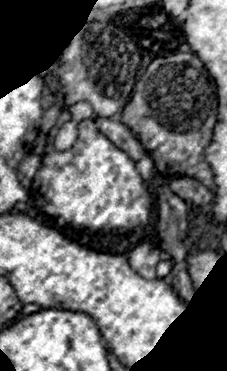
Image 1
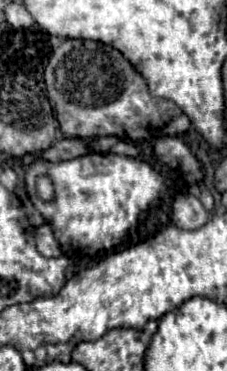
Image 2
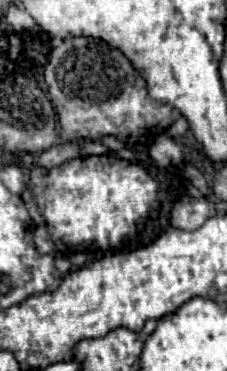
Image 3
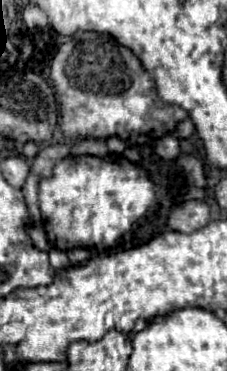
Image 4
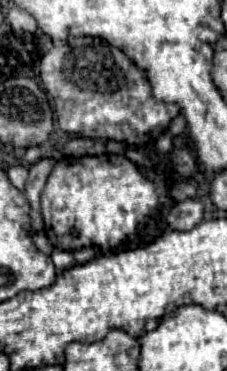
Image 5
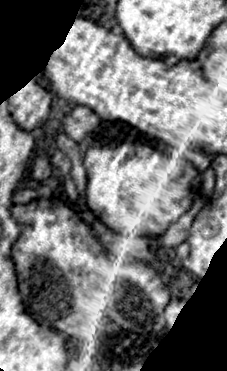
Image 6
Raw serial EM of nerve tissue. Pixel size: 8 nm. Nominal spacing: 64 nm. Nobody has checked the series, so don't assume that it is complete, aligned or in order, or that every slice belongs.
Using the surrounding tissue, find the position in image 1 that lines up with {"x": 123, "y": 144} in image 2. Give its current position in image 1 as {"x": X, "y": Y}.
{"x": 147, "y": 165}

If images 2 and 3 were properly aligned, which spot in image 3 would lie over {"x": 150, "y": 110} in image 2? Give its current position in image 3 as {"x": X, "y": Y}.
{"x": 147, "y": 113}

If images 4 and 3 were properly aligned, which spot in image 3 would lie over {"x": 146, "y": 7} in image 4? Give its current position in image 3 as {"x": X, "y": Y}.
{"x": 134, "y": 7}

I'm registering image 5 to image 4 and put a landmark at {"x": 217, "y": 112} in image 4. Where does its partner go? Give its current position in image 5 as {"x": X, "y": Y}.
{"x": 209, "y": 108}

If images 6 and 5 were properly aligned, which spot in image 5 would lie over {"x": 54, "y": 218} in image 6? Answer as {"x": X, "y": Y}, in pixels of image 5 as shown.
{"x": 139, "y": 126}

